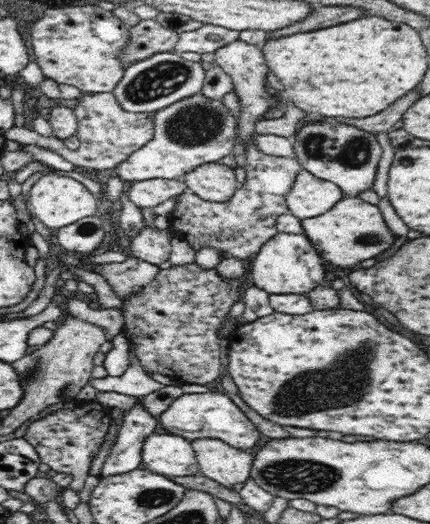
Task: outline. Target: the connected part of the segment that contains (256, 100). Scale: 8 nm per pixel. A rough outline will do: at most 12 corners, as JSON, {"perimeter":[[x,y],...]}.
{"perimeter":[[239,39],[217,48],[213,64],[239,97],[245,147],[276,104],[265,91],[269,69],[260,46]]}

